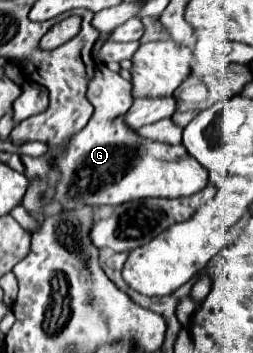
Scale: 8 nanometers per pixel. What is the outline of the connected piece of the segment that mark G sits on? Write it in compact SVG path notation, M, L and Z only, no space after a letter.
M99 67L89 81L87 89L87 99L95 107L89 123L85 125L83 131L79 131L67 145L67 151L63 157L55 159L55 169L61 171L61 179L55 187L53 199L63 205L63 209L75 209L81 207L83 203L91 205L119 205L135 199L145 199L145 197L181 197L181 195L193 195L201 191L209 183L209 173L205 171L195 157L187 155L187 149L183 145L163 145L147 139L139 139L133 129L129 129L123 121L127 109L131 107L131 83L125 81L119 73Z

